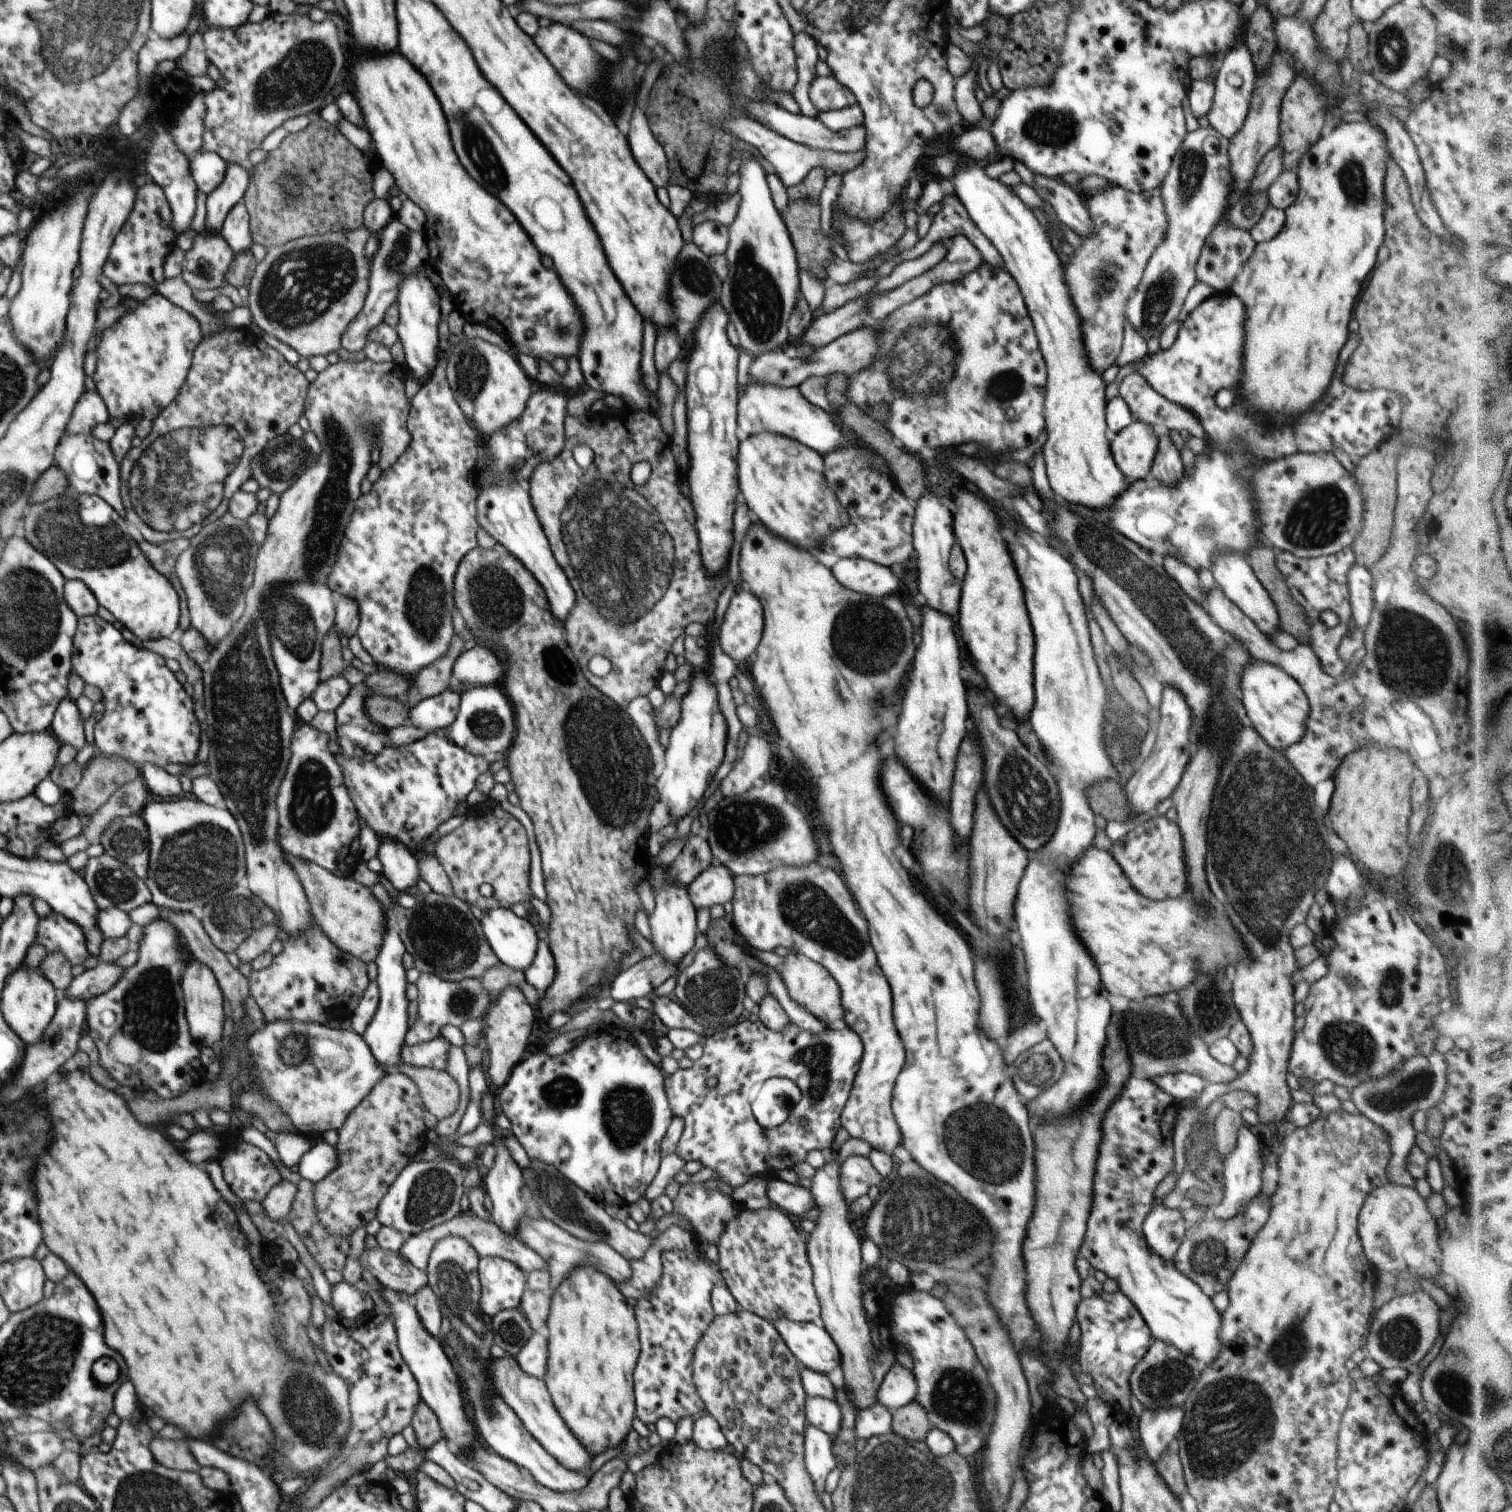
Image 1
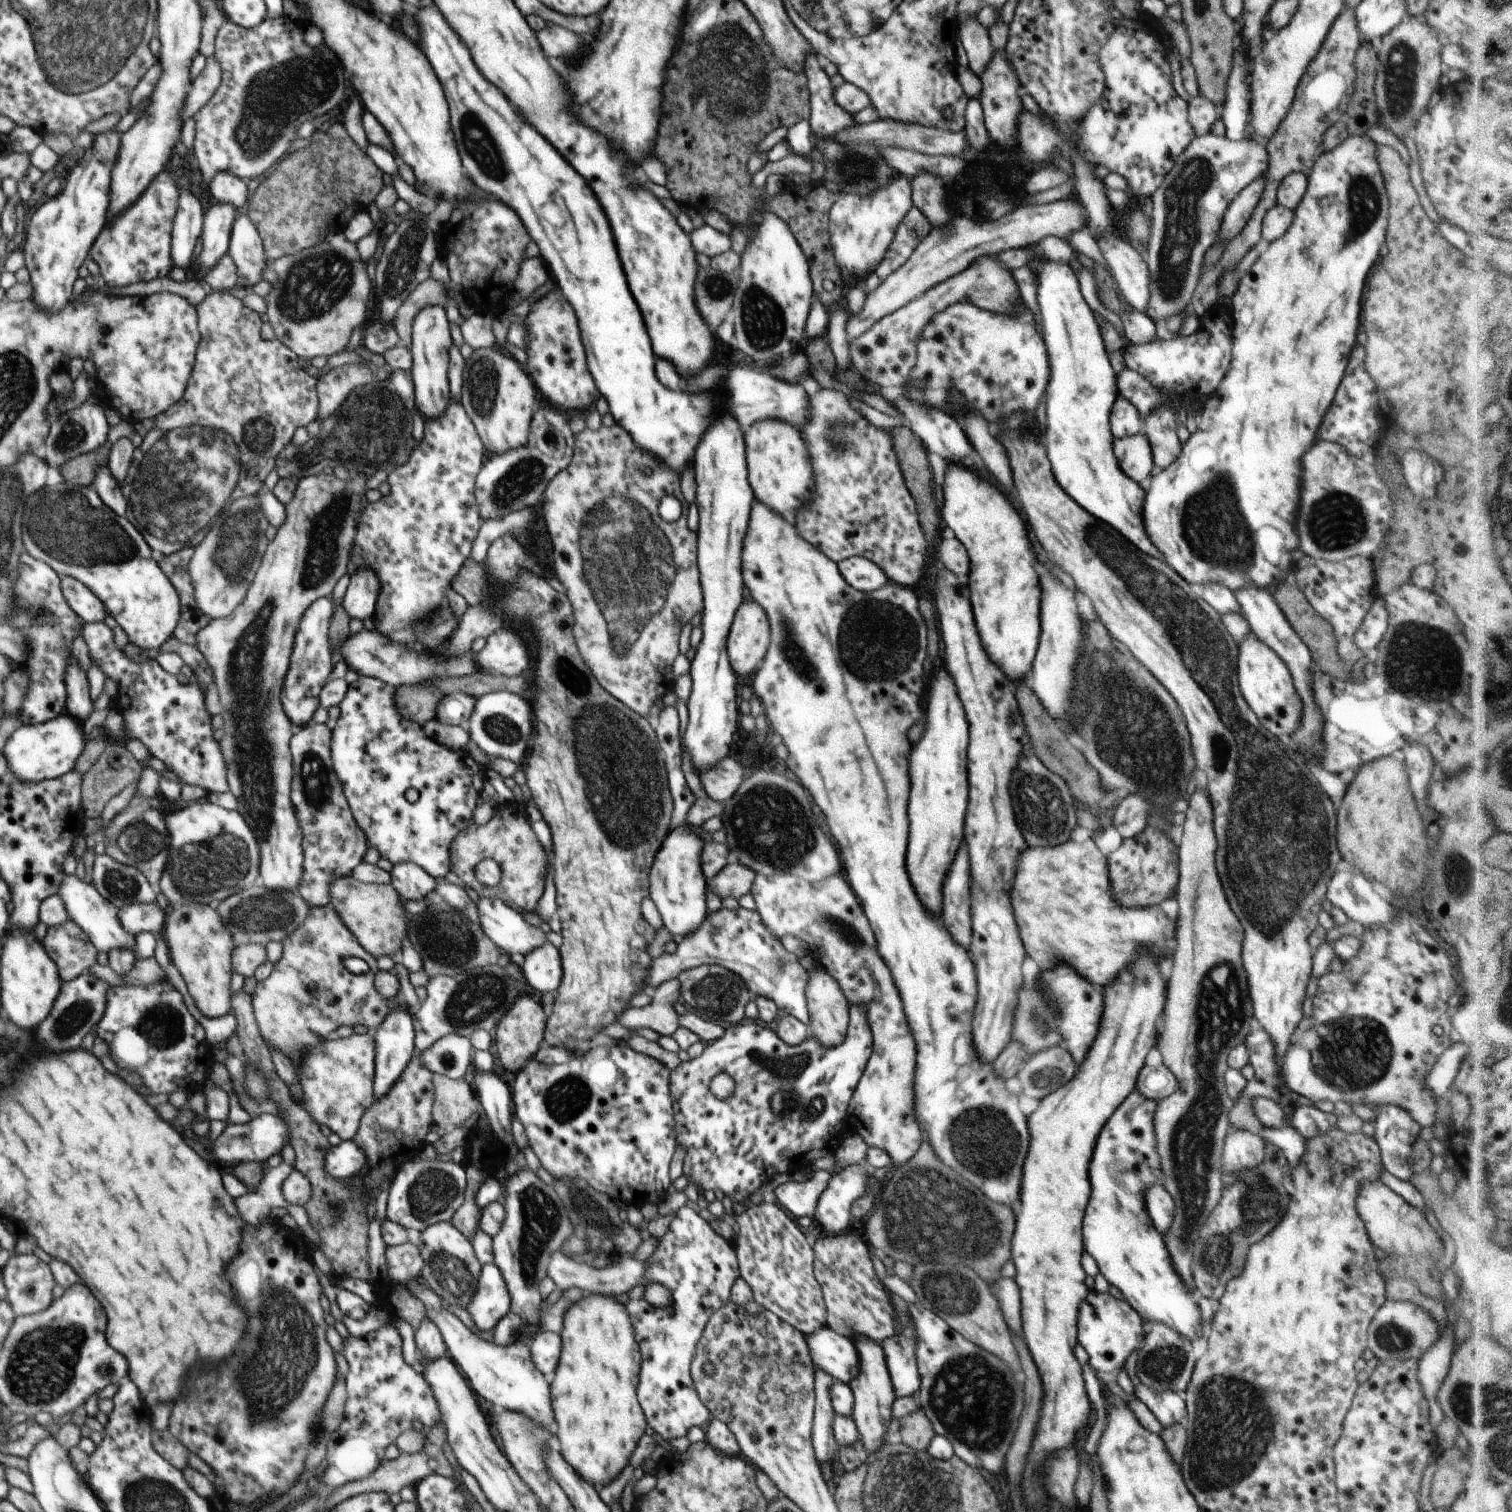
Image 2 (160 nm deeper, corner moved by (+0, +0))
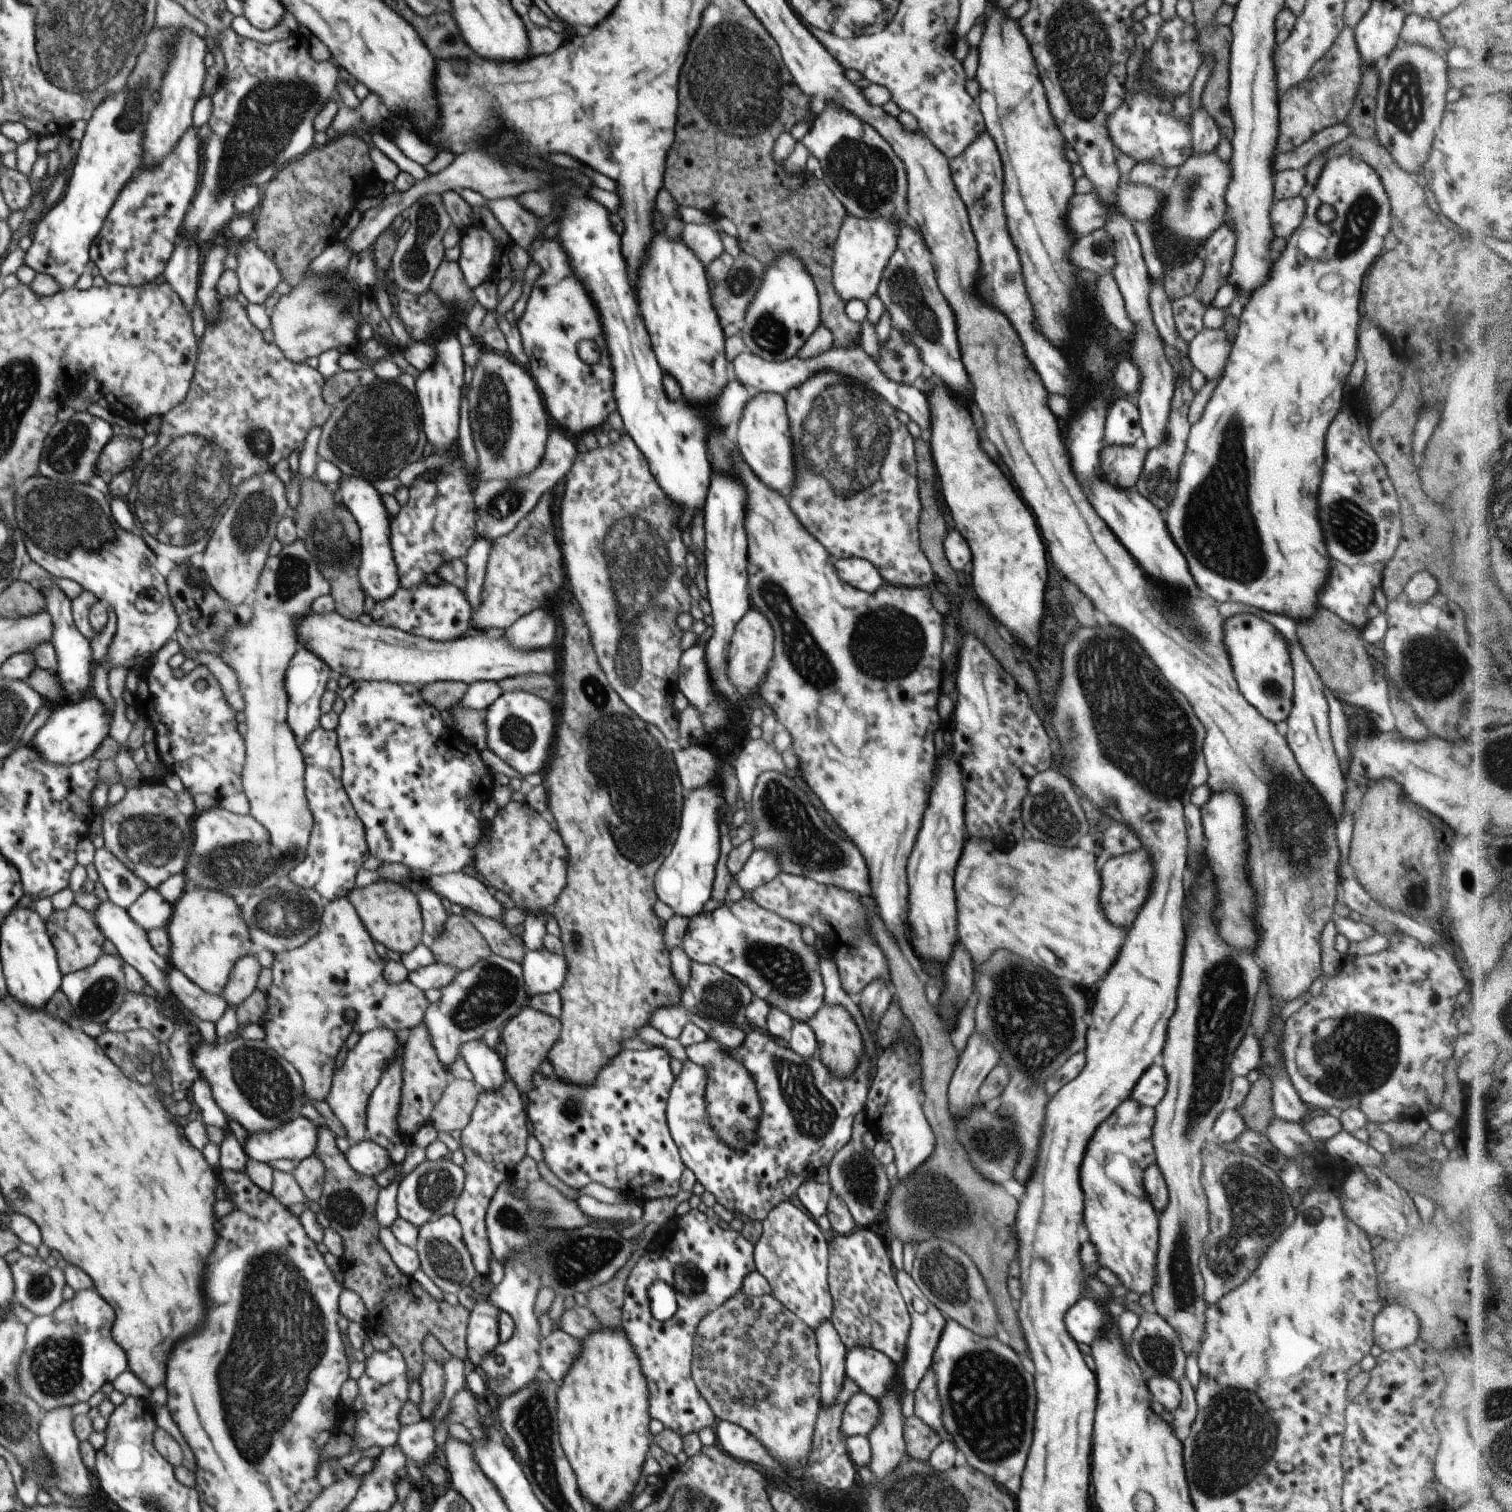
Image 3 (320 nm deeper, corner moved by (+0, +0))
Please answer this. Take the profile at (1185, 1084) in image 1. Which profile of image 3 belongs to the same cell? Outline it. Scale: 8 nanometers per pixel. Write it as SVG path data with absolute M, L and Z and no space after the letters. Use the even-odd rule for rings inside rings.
M1150 1066L1148 1072L1144 1072L1144 1076L1137 1080L1136 1088L1132 1090L1132 1096L1138 1104L1145 1107L1155 1106L1164 1098L1167 1089L1167 1074L1160 1066Z

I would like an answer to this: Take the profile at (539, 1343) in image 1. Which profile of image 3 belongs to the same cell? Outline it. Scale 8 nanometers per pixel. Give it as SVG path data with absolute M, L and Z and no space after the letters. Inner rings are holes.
M552 1331L547 1337L541 1338L539 1358L543 1372L548 1374L549 1378L554 1381L563 1380L568 1374L570 1366L576 1362L576 1358L582 1352L582 1342L578 1342L576 1338L570 1336L566 1331Z

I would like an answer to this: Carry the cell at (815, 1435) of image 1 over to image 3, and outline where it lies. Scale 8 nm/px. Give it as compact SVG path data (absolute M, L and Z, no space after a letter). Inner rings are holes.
M830 1319L818 1324L814 1332L821 1366L821 1402L822 1407L829 1407L845 1379L845 1356L848 1349Z

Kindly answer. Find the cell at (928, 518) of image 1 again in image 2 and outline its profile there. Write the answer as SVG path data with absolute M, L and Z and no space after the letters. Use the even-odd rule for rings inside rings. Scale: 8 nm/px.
M938 558L935 560L938 574L938 592L936 592L936 606L938 608L938 620L944 640L944 660L946 670L950 672L958 698L964 704L964 712L968 718L970 728L970 742L968 742L968 782L970 782L970 800L966 810L966 824L964 824L964 838L970 848L970 870L972 870L972 944L970 952L976 960L976 976L978 976L978 1006L972 1020L972 1042L980 1056L980 1060L994 1063L994 1060L1002 1053L1002 1050L1012 1039L1012 1020L1014 1020L1014 1008L1018 1006L1018 988L1022 986L1022 962L1024 962L1024 946L1012 916L1012 906L1008 900L1008 890L1014 878L1014 862L1022 850L1026 850L1026 840L1022 832L1016 826L1014 810L1012 810L1012 798L1008 792L1008 784L1012 778L1014 768L1018 766L1018 760L1022 756L1035 756L1034 746L1030 742L1030 736L1026 732L1026 724L1020 714L1018 702L1015 698L1013 682L1006 680L1006 676L988 660L988 654L982 648L974 614L970 606L968 586L962 586L954 572L944 568Z

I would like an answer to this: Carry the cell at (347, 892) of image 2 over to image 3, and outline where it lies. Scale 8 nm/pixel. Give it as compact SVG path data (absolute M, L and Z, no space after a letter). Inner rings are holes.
M382 880L364 888L356 886L346 894L346 898L356 910L370 938L384 945L388 951L404 955L427 940L423 932L420 904L410 889L402 884Z

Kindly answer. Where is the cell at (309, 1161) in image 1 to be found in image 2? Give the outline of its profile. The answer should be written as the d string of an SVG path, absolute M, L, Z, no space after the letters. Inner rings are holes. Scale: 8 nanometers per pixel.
M352 1140L331 1146L324 1156L326 1174L336 1180L348 1180L366 1164L366 1156Z

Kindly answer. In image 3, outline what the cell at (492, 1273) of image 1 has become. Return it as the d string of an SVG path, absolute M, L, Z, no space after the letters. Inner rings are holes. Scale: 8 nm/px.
M477 1299L477 1304L470 1311L469 1323L467 1324L467 1359L472 1364L480 1365L496 1347L500 1344L499 1339L499 1314L500 1309L491 1304Z

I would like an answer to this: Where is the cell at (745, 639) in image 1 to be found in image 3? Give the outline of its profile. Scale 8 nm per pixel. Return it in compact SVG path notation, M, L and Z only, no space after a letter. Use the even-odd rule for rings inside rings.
M751 608L740 619L731 636L727 652L727 675L739 693L760 687L774 656L774 641L775 632L770 621L757 608Z

